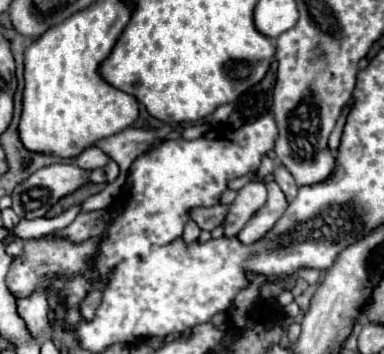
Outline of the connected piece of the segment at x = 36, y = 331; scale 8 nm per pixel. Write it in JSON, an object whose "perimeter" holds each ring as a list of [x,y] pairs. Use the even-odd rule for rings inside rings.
{"perimeter":[[[42,291],[32,293],[28,299],[16,299],[18,307],[20,307],[20,317],[28,323],[28,329],[32,331],[34,337],[38,337],[40,333],[50,329],[48,323],[48,299]]]}

